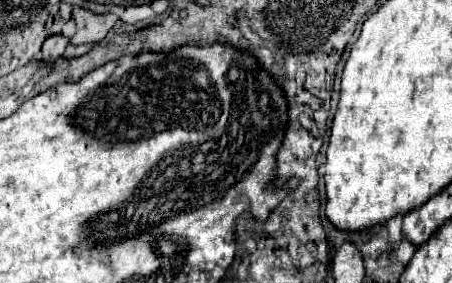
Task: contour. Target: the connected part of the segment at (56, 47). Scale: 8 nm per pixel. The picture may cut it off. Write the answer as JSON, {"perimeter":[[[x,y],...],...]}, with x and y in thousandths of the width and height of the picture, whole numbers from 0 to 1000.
{"perimeter":[[[108,124],[108,138],[100,138],[95,152],[95,216],[100,223],[117,223],[122,208],[131,208],[148,166],[153,138],[139,124]]]}

